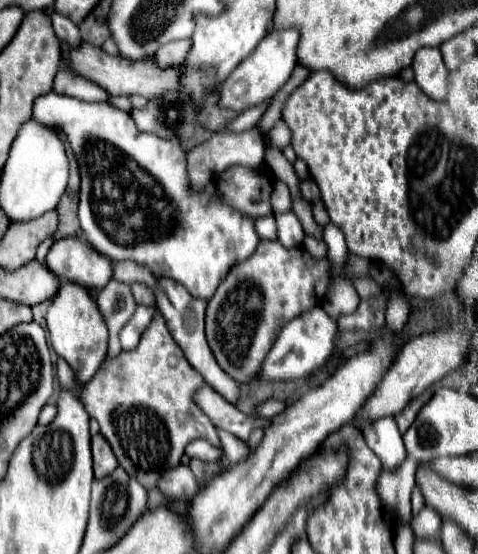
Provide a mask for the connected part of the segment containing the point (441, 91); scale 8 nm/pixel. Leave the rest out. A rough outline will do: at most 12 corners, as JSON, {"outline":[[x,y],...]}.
{"outline":[[438,47],[416,53],[414,81],[436,99],[448,97],[448,69]]}

